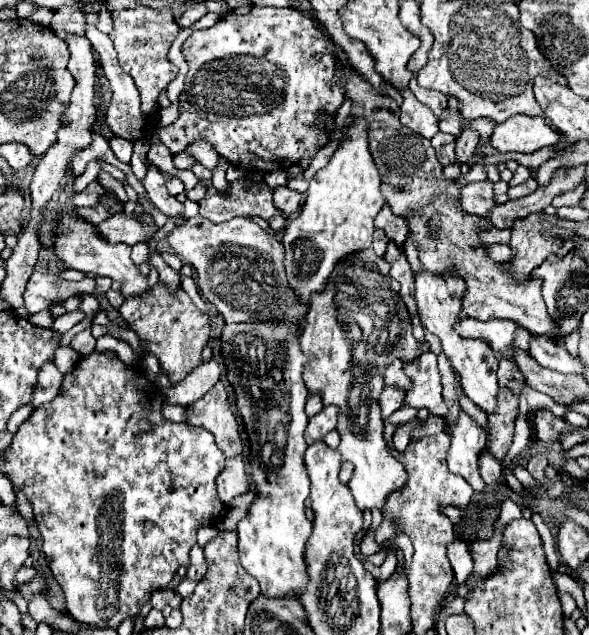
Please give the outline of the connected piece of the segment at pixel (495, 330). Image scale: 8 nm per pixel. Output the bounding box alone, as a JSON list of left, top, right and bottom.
[456,318,518,352]

